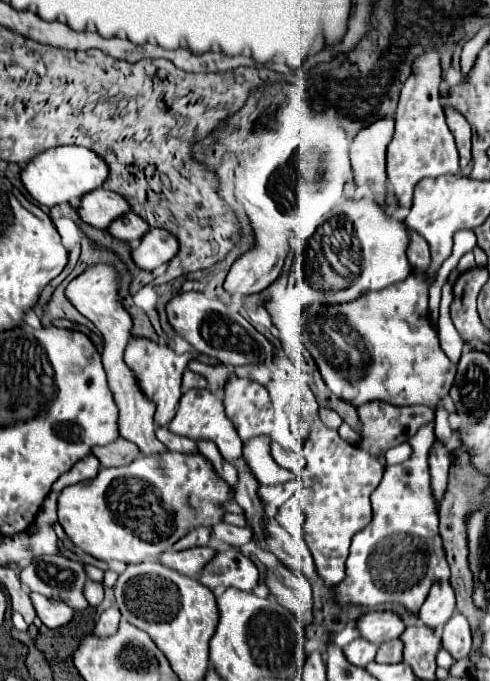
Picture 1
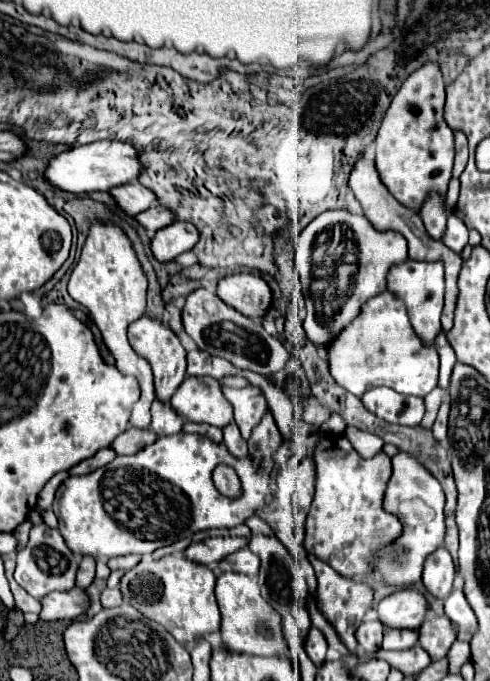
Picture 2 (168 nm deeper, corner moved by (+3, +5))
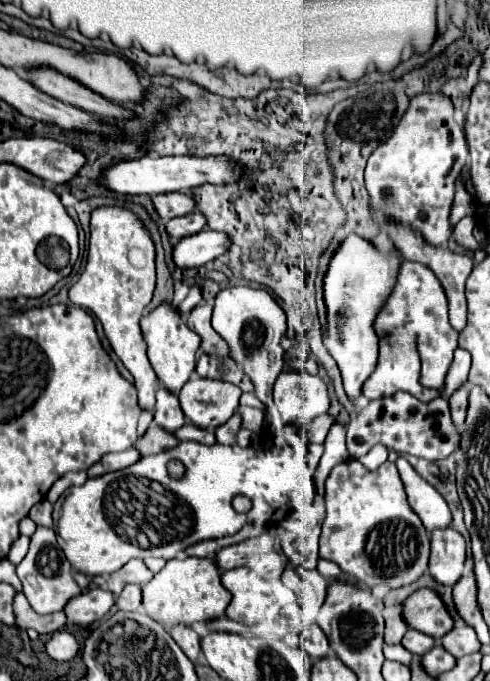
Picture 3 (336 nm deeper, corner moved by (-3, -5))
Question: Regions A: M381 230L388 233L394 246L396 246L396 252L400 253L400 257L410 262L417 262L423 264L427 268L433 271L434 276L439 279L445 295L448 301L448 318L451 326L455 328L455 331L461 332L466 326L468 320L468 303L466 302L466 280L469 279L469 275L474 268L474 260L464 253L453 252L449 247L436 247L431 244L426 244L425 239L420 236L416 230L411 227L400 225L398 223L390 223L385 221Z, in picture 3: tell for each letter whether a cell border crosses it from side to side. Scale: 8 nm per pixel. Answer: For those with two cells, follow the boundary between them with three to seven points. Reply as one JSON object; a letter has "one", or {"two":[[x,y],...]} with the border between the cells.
{"A":"one"}

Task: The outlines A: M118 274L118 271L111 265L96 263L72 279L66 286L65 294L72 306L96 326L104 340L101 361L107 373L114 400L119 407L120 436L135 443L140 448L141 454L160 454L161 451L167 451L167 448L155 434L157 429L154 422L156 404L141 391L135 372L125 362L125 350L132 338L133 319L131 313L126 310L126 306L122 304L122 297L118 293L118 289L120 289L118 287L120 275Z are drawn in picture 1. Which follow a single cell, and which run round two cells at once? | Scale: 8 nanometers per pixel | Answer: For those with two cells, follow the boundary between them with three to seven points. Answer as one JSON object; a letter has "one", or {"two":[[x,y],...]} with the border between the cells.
{"A":"one"}

